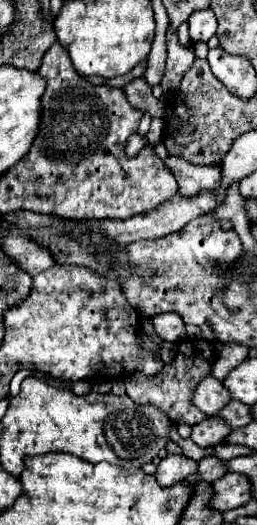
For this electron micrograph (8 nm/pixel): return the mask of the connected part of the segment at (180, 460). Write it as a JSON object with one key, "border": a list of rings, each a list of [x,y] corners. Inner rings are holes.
{"border":[[[167,455],[161,459],[155,471],[155,479],[161,487],[171,487],[175,483],[185,481],[189,475],[193,475],[197,469],[197,463],[185,455]]]}

